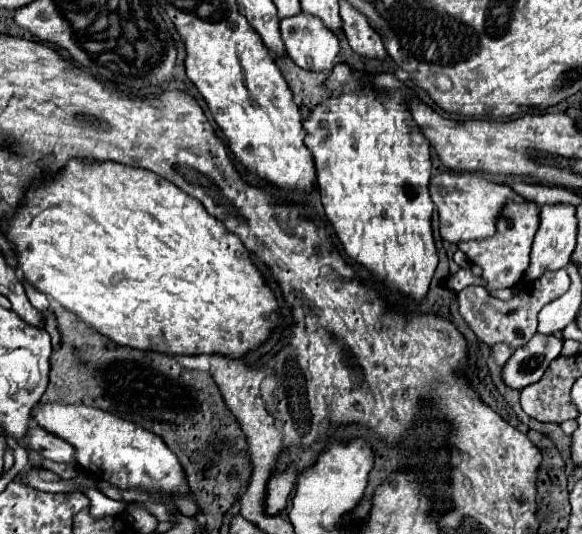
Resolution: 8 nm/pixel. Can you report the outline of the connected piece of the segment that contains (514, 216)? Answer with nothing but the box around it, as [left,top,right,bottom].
[458,204,538,290]

